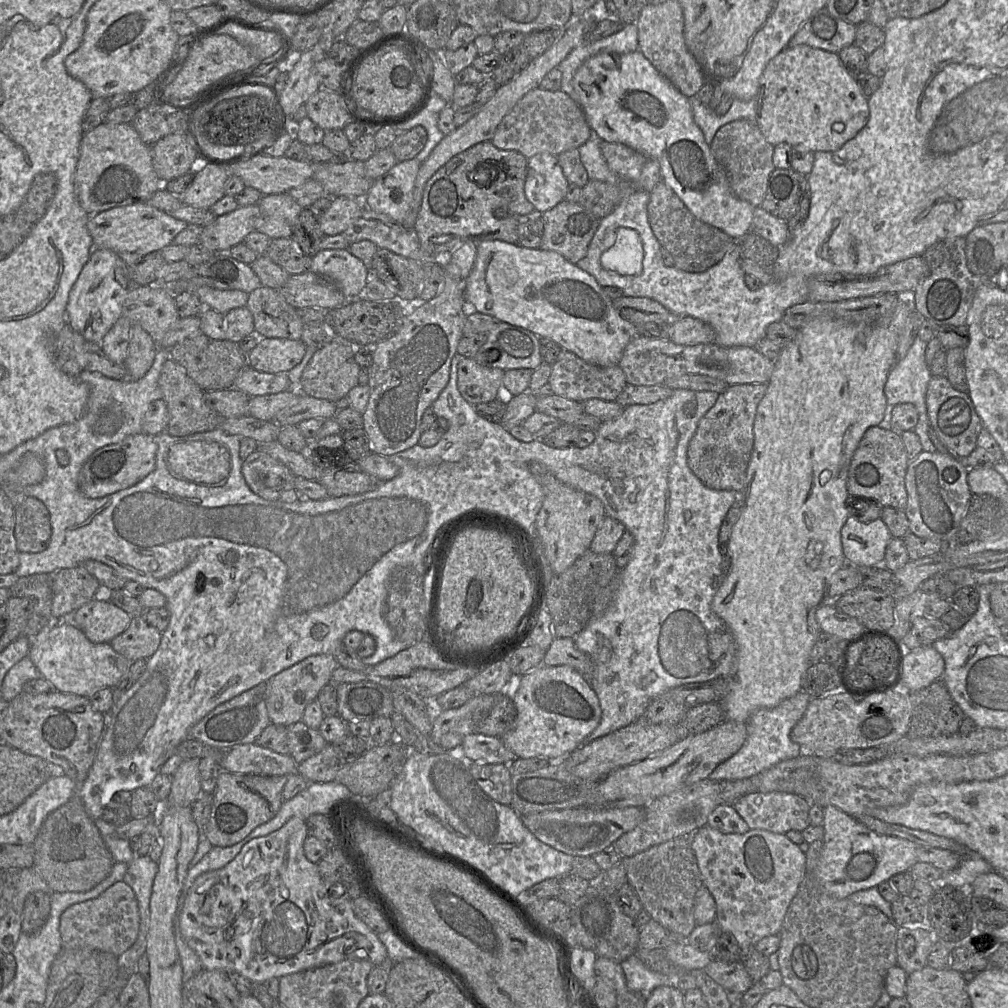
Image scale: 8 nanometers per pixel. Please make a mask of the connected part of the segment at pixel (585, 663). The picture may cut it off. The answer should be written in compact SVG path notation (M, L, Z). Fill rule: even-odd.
M555 638L544 655L546 666L568 665L589 681L593 676L593 660L580 651L573 638Z

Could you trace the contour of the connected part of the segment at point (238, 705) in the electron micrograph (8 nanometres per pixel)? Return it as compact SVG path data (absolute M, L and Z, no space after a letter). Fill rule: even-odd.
M262 682L220 704L190 728L187 738L200 741L216 750L228 750L236 745L254 743L271 723L265 703L265 692L266 682Z

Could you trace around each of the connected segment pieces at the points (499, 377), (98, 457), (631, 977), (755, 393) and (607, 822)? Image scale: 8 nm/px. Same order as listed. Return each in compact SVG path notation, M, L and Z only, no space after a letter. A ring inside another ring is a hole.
M463 357L458 363L457 387L472 406L497 398L507 405L513 395L503 387L504 373L502 369L483 366L474 358Z
M140 433L95 451L79 474L80 491L89 498L98 499L137 484L155 470L157 449L154 437Z
M635 954L621 962L629 990L641 993L646 998L657 987L675 986L676 978L670 978L647 967Z
M767 383L730 385L700 419L687 448L687 463L694 475L708 488L742 492L754 445L753 424L757 406Z
M644 807L570 808L521 815L521 820L537 839L556 850L573 857L592 857L634 829L644 816Z

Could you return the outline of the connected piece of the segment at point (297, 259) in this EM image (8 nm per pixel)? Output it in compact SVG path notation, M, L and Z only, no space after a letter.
M292 237L271 238L265 255L289 274L300 274L309 270L310 257L295 244Z

